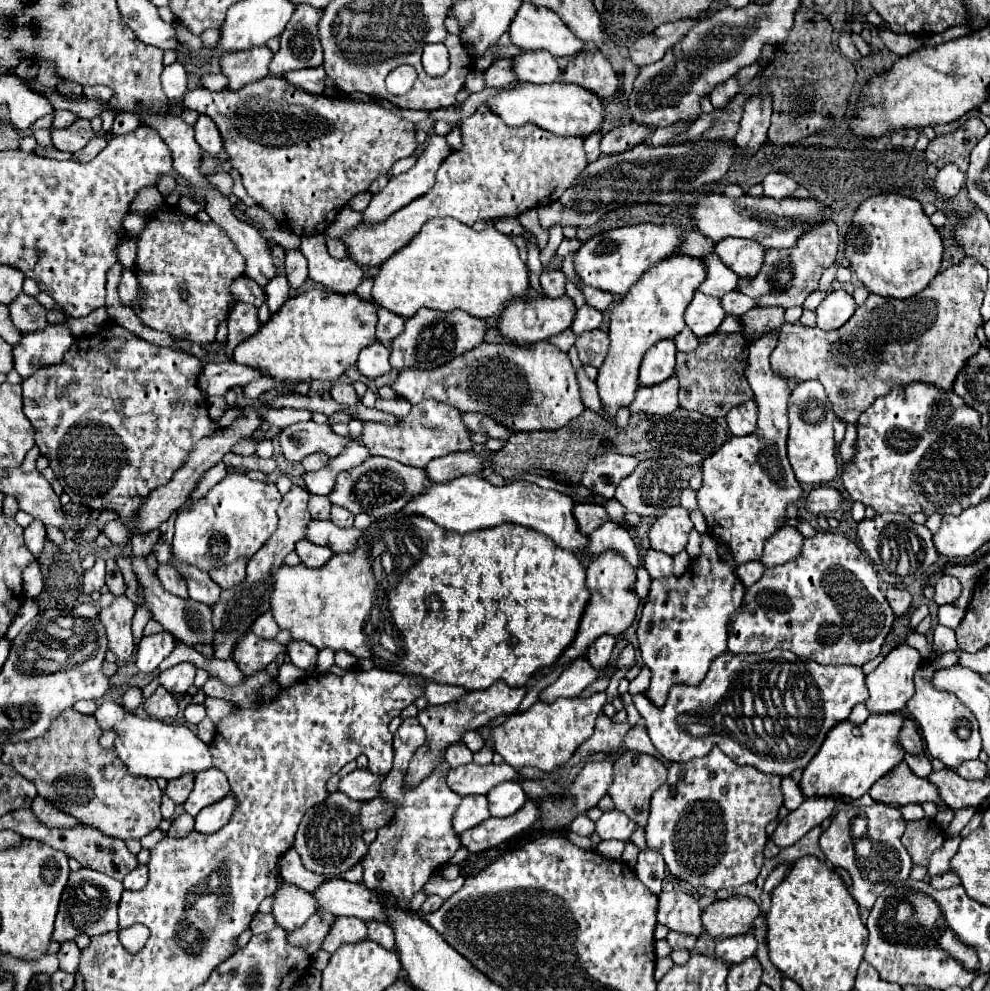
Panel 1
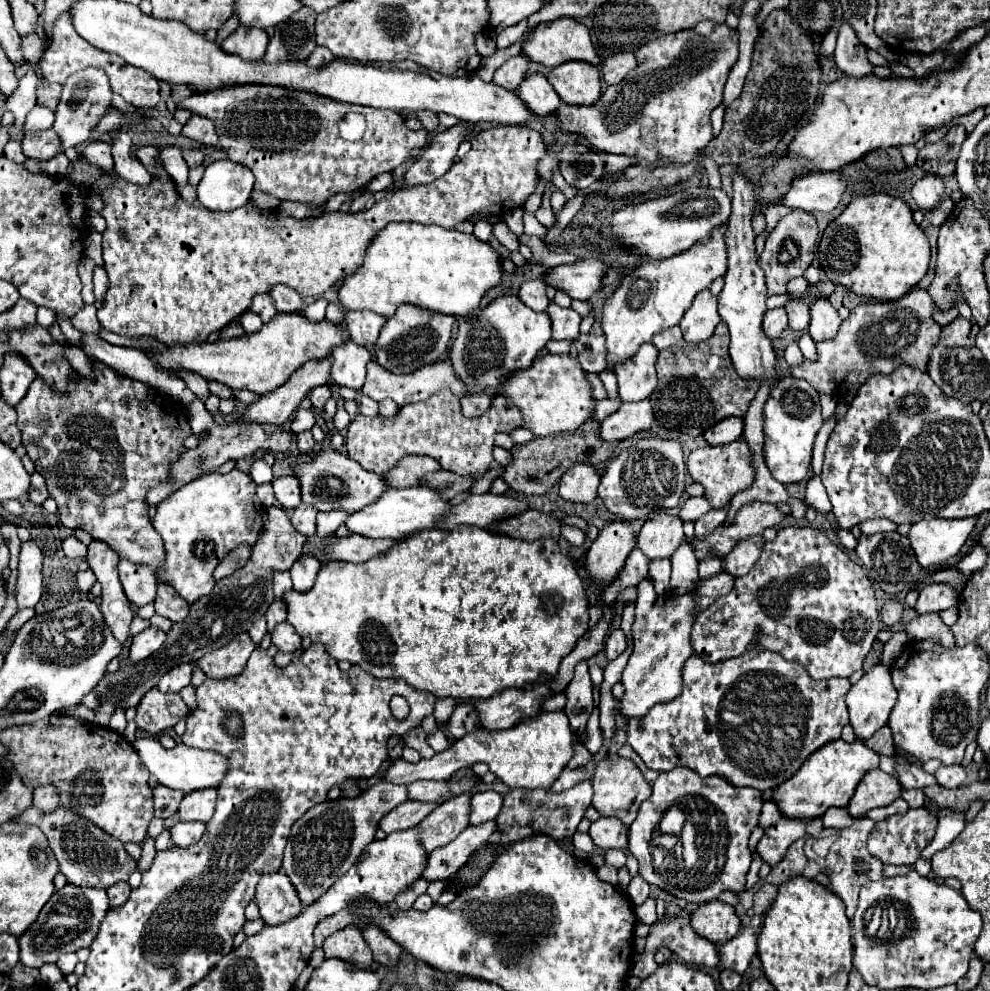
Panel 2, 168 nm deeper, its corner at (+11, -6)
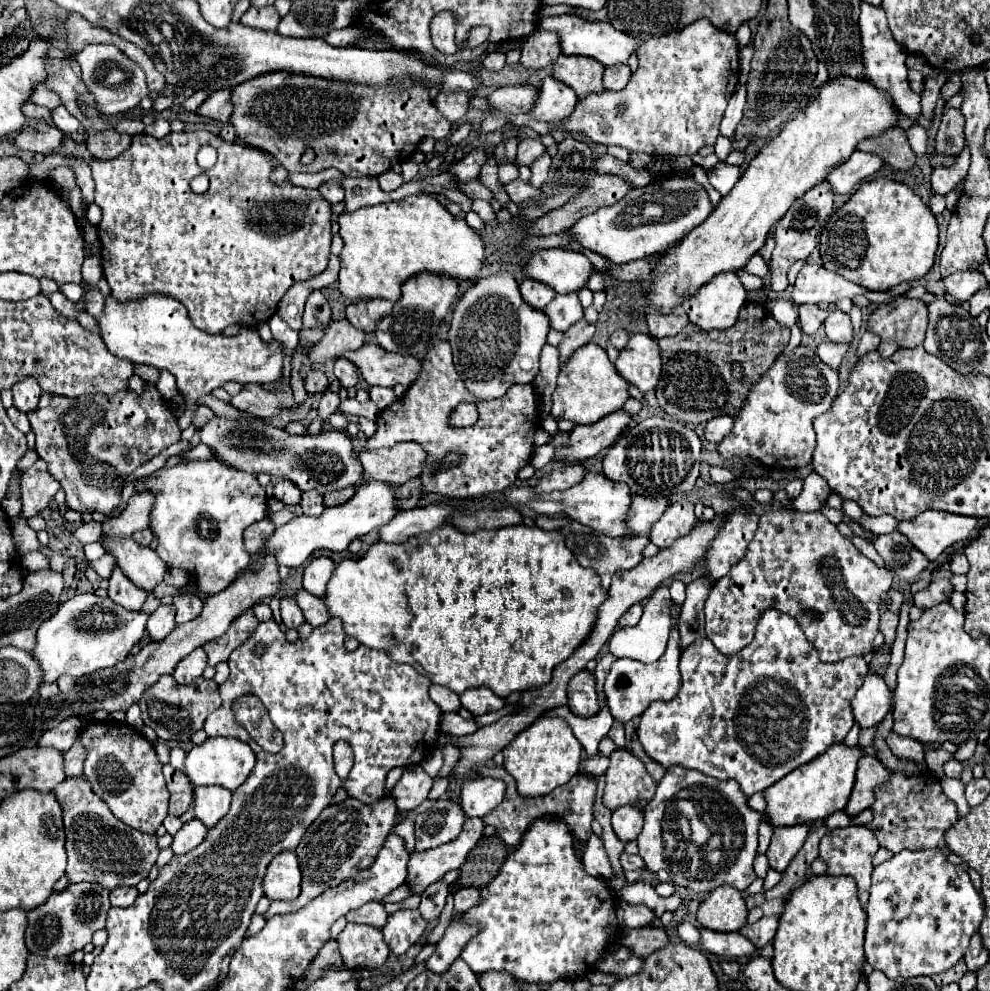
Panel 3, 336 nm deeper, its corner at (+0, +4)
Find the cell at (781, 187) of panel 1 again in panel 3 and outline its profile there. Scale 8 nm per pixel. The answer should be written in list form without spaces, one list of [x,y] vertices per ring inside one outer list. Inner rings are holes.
[[[854,151],[852,157],[850,157],[844,165],[836,167],[836,169],[828,175],[826,183],[832,187],[832,191],[834,191],[836,195],[848,195],[848,193],[852,193],[864,179],[872,177],[882,165],[884,165],[884,161],[882,161],[880,157],[876,157],[876,155],[872,155],[872,153]]]

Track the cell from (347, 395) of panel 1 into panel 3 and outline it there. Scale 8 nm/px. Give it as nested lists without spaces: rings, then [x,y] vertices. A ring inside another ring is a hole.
[[[314,369],[314,371],[310,371],[310,373],[306,375],[306,391],[308,391],[308,393],[324,393],[324,391],[328,389],[328,385],[330,385],[330,381],[328,381],[326,375],[324,375],[322,371],[318,371],[318,369]]]

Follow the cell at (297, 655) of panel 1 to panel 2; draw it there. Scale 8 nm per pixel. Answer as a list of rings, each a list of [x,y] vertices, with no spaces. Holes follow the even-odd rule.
[[[283,621],[273,629],[273,643],[281,653],[295,653],[301,647],[301,637]]]

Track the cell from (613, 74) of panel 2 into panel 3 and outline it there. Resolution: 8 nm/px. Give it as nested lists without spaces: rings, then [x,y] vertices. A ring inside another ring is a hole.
[[[616,63],[616,65],[610,65],[606,67],[606,73],[604,73],[604,89],[624,89],[628,85],[628,79],[632,75],[632,69],[624,63]]]

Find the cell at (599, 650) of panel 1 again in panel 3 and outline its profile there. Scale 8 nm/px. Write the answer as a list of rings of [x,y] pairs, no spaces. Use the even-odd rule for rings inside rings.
[[[578,671],[568,683],[568,707],[572,713],[582,717],[592,717],[598,713],[598,693],[596,677],[592,671]]]

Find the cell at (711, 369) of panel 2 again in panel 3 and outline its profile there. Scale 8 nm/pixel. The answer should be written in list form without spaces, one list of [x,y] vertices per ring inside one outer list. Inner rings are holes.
[[[744,303],[736,325],[724,331],[702,331],[686,325],[676,337],[658,339],[662,351],[662,375],[656,385],[658,405],[680,423],[706,423],[720,415],[738,415],[750,389],[762,379],[778,353],[788,345],[790,329],[774,321],[772,313],[756,305]],[[732,361],[740,361],[746,377],[744,383],[734,381],[730,373]]]

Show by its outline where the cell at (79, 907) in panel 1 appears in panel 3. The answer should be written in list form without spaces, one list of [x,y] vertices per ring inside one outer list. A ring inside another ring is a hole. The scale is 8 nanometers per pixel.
[[[72,883],[64,891],[54,893],[44,905],[40,905],[40,909],[32,909],[28,913],[28,951],[46,957],[66,957],[82,949],[90,943],[92,933],[106,925],[106,913],[110,909],[108,893],[110,891],[98,883]]]

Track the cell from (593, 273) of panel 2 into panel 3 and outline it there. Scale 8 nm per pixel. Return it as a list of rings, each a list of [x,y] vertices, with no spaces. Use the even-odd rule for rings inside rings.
[[[548,249],[536,251],[526,267],[526,275],[548,283],[556,289],[556,293],[576,293],[586,287],[594,265],[582,253],[570,249],[554,249],[550,265],[548,265]]]

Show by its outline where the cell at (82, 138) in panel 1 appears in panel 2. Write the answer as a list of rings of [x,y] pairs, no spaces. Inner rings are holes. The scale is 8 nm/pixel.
[[[53,129],[47,131],[25,131],[23,139],[21,139],[21,151],[25,153],[25,157],[37,159],[37,161],[49,161],[59,153],[61,141],[55,135]]]

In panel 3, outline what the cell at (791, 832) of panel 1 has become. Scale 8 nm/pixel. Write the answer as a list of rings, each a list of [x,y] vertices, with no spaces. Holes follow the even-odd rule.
[[[792,825],[792,827],[774,827],[774,835],[766,857],[770,867],[776,871],[784,871],[794,855],[802,849],[806,837],[810,833],[810,825]]]

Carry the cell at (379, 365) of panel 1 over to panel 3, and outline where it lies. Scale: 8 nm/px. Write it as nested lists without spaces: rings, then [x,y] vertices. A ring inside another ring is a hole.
[[[340,357],[334,363],[334,375],[336,375],[336,379],[340,381],[342,387],[350,389],[350,387],[356,387],[358,377],[360,377],[360,371],[358,371],[358,367],[350,359]]]

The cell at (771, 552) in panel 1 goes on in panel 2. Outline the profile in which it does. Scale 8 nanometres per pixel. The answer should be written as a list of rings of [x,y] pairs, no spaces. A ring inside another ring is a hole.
[[[749,537],[749,539],[741,539],[741,543],[737,543],[737,547],[733,547],[733,551],[723,559],[723,571],[739,577],[745,575],[757,561],[757,557],[761,555],[761,541],[757,541],[757,537]]]

